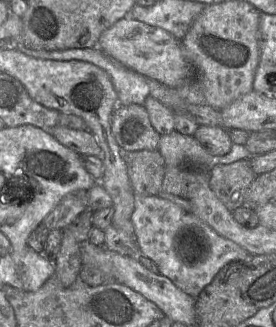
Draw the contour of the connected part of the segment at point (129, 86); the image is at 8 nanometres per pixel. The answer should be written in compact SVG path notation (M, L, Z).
M114 61L104 70L110 77L118 98L118 105L144 105L150 95L148 78Z

